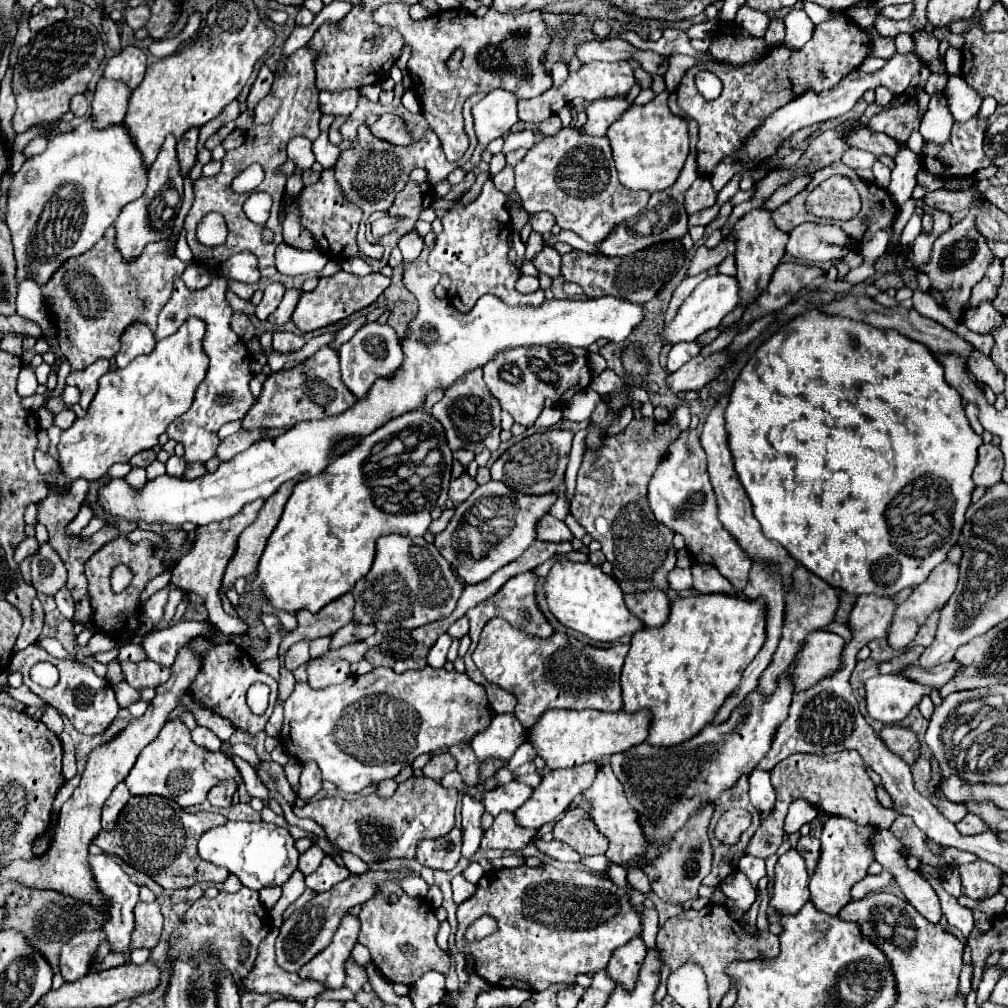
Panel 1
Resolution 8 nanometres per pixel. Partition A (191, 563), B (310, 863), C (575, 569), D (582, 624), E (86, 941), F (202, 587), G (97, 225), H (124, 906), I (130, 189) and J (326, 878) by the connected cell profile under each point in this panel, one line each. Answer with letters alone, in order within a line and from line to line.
A F
B
C D
E
G I
H
J

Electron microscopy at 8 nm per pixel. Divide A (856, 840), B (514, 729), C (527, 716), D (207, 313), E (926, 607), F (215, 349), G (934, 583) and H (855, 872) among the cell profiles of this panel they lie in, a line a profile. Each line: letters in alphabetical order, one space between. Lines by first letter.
A H
B
C
D F
E G

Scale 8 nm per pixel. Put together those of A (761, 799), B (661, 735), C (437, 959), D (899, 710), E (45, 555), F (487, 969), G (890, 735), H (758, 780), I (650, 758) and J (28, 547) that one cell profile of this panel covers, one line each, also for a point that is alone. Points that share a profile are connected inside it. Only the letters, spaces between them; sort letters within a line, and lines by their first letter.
A H
B
C
D
E
F
G
I
J

